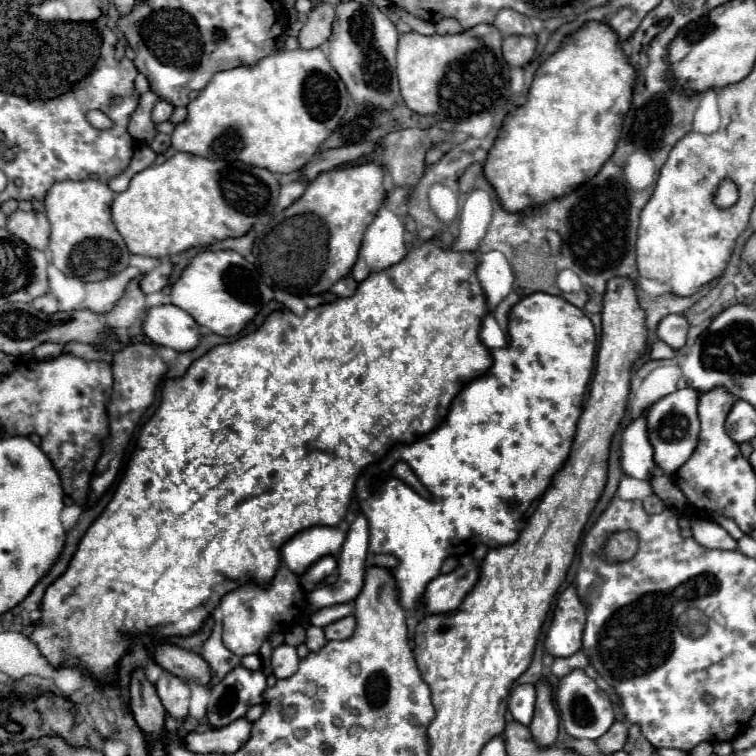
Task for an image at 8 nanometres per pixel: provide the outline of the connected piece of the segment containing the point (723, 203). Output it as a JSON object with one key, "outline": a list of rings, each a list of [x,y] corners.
{"outline":[[[729,181],[721,183],[721,191],[717,191],[717,205],[719,207],[729,207],[737,201],[737,187]]]}

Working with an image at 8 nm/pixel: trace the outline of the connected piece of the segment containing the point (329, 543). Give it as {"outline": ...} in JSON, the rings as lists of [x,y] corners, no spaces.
{"outline":[[[311,527],[289,539],[281,547],[281,557],[295,575],[303,575],[321,557],[337,555],[343,543],[345,533],[337,527]]]}

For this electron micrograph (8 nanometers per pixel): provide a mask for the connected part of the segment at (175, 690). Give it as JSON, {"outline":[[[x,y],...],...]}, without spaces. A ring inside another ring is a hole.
{"outline":[[[163,671],[163,675],[155,683],[155,687],[157,687],[157,695],[159,695],[165,711],[175,721],[187,719],[187,713],[189,713],[189,695],[191,695],[189,683],[185,683],[183,679],[177,679],[175,675]]]}

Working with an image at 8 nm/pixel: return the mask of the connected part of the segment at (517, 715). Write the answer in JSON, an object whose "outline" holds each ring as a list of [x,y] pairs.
{"outline":[[[517,685],[509,697],[509,711],[515,721],[529,725],[535,709],[535,687],[533,685]]]}

